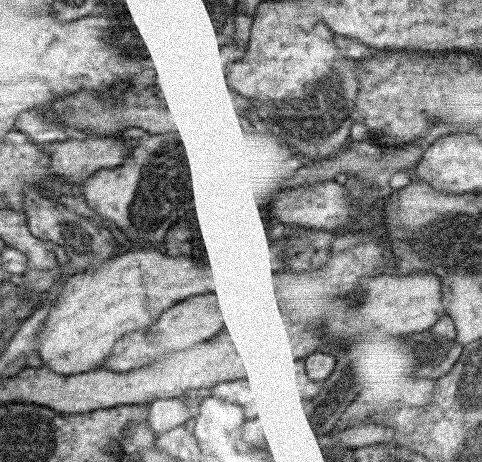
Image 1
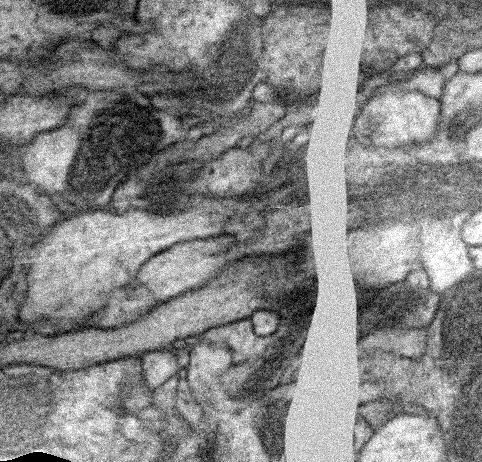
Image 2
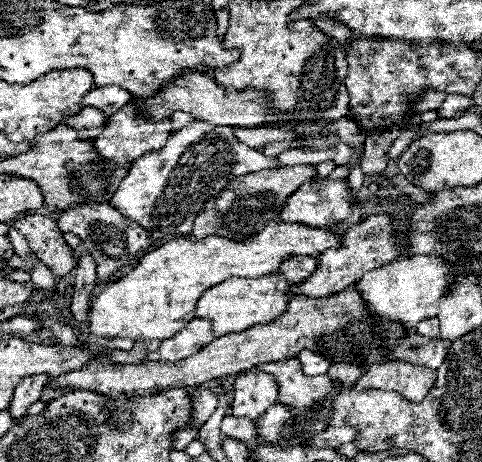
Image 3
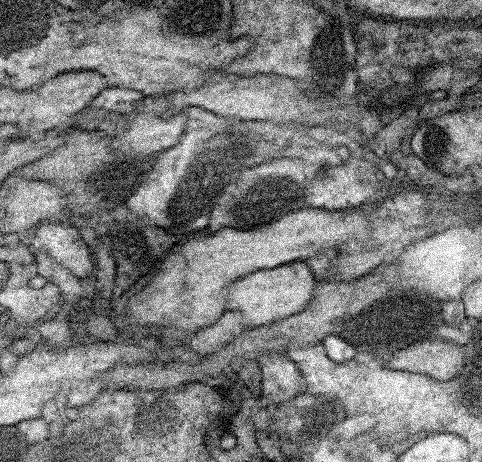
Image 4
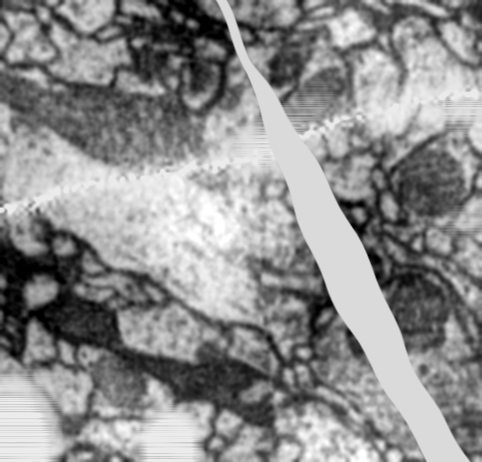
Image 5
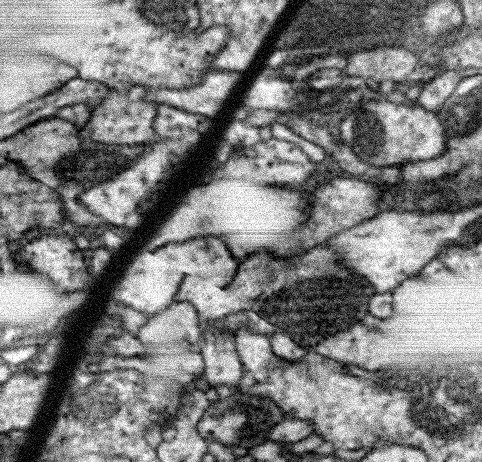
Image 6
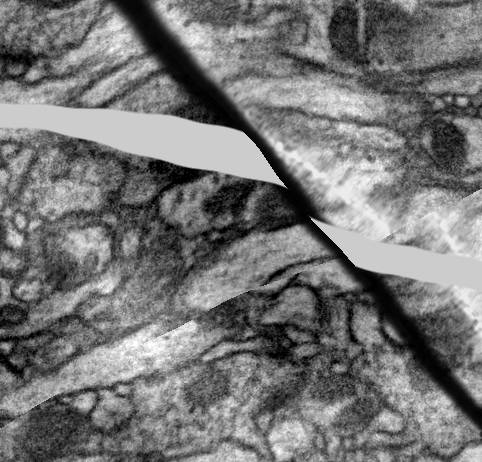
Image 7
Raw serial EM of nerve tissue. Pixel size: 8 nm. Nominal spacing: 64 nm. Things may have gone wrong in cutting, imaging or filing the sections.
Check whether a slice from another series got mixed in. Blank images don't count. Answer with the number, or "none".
5

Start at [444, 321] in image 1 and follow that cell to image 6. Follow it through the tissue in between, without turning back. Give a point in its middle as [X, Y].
[381, 306]

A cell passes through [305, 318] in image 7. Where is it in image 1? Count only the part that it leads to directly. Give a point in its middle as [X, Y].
[134, 351]

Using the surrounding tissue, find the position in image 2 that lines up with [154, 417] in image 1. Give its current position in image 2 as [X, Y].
[147, 370]

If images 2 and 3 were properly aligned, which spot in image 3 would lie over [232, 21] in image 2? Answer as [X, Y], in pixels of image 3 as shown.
[312, 53]

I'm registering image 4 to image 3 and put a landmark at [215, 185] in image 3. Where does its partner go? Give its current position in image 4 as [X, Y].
[229, 178]

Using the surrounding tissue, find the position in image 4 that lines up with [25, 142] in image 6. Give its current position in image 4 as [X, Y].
[70, 157]

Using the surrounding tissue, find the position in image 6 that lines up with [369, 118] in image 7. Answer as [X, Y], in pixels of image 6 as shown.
[289, 108]

